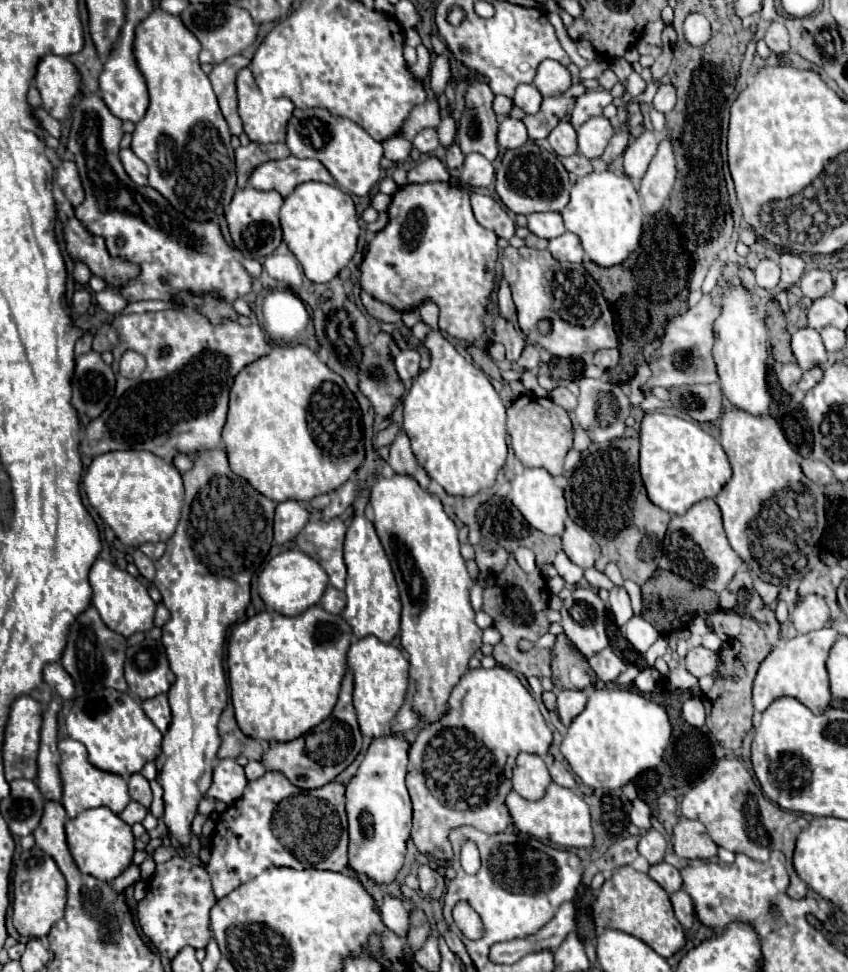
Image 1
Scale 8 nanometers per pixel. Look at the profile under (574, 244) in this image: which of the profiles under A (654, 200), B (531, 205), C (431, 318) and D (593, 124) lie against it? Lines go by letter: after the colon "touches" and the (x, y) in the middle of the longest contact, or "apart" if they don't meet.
A: apart
B: apart
C: apart
D: apart

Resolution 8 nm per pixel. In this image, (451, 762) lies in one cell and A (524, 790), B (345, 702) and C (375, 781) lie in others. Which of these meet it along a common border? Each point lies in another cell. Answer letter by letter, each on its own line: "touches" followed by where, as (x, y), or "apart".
A: touches (529, 752)
B: apart
C: touches (408, 791)

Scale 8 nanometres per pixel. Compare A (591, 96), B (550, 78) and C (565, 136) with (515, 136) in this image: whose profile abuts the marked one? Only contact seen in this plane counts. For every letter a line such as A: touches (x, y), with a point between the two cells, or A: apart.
A: apart
B: apart
C: apart

